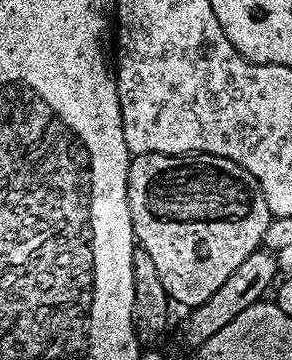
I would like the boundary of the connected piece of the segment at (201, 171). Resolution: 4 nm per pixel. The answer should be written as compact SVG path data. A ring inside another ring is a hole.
M145 153L134 156L127 165L127 204L131 214L131 224L135 230L136 244L143 247L145 253L149 253L149 258L152 259L158 275L161 276L161 285L165 285L168 300L175 305L180 303L184 309L200 307L202 303L209 301L209 297L213 297L213 293L217 293L217 289L221 289L221 285L225 285L226 279L235 272L237 265L241 265L241 261L245 261L245 257L249 257L255 251L260 250L265 237L265 229L269 229L273 218L269 213L269 205L265 205L265 197L261 193L258 181L248 171L241 169L241 165L237 165L225 157L198 153L190 155Z

